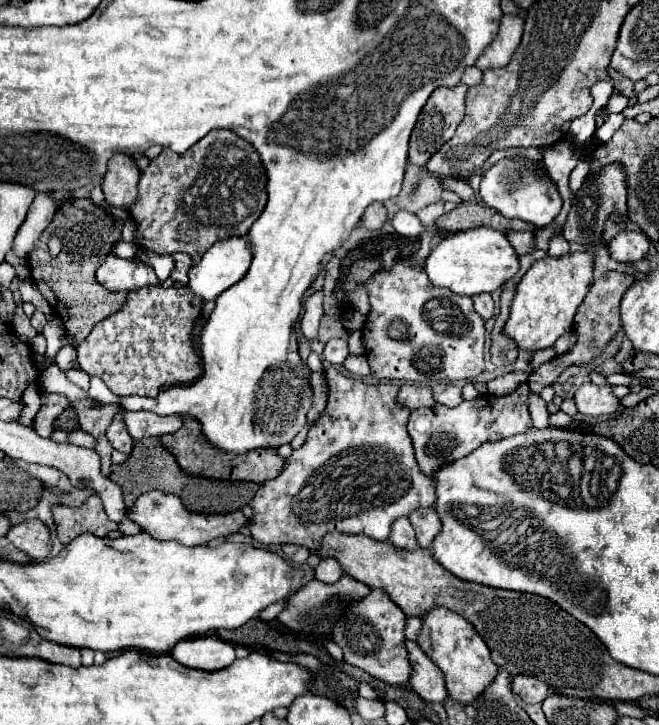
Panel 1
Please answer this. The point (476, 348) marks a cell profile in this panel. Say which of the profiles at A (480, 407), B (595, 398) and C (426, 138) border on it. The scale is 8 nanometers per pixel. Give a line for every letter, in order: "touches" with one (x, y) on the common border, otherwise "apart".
A: apart
B: apart
C: apart

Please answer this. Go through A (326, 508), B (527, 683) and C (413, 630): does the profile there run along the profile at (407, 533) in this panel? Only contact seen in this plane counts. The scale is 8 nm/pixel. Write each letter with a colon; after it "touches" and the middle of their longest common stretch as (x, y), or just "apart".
A: touches (392, 526)
B: apart
C: apart

